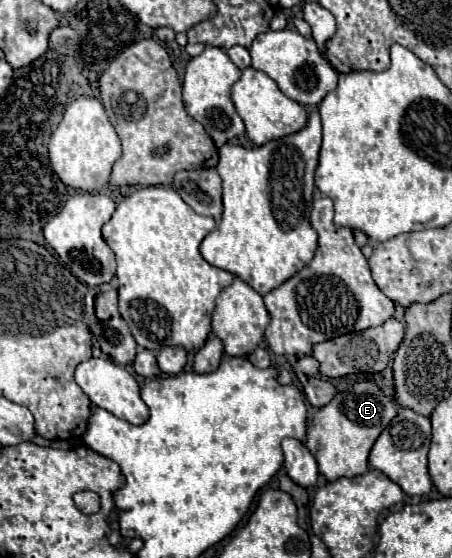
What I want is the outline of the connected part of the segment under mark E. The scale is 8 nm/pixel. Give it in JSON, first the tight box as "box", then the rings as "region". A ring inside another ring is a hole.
{"box":[306,380,398,480],"region":[[[364,380],[352,384],[348,390],[338,392],[330,404],[322,406],[306,434],[306,444],[316,452],[320,474],[326,476],[326,480],[336,480],[342,476],[360,476],[368,470],[368,454],[380,436],[380,432],[390,424],[390,420],[396,416],[398,406],[396,400],[390,398],[376,382]]]}

